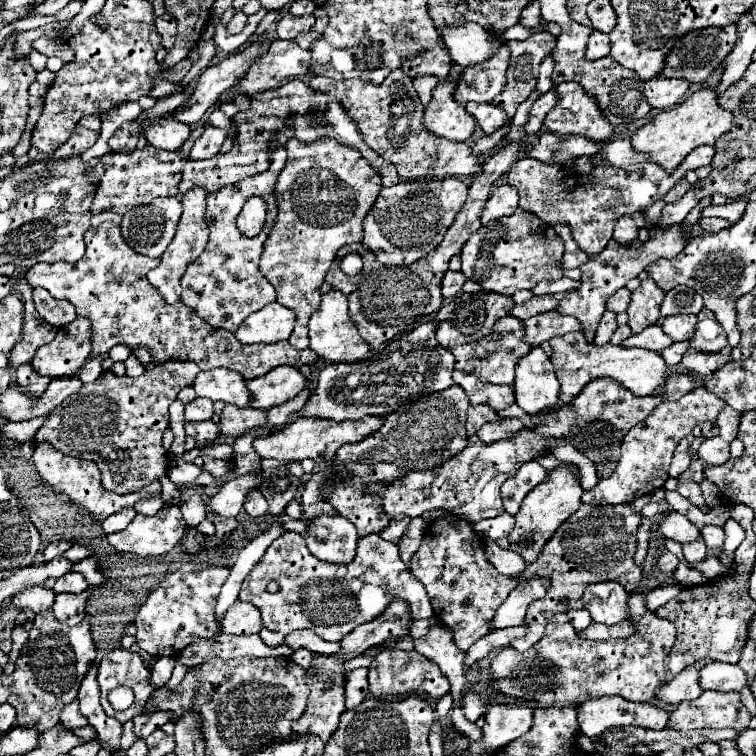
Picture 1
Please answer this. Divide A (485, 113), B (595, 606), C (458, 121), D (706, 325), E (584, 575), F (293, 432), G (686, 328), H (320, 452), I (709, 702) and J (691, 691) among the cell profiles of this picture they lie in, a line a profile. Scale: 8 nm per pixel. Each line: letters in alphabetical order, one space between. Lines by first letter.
A
B
C
D
E
F H
G
I
J

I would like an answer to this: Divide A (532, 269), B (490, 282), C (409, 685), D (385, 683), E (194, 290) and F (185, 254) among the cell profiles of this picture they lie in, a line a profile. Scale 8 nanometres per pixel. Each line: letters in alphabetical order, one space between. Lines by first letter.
A B
C D
E
F

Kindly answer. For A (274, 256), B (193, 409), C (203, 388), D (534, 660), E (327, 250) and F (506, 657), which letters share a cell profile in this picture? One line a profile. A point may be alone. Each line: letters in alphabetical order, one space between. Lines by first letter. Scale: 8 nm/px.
A E
B
C
D F

